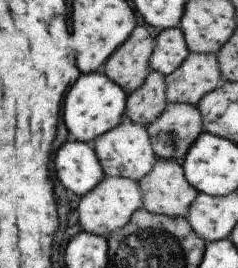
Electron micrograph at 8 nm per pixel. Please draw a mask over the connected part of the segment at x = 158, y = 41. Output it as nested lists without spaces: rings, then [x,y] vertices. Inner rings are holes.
[[[178,27],[162,29],[155,36],[154,51],[150,53],[151,69],[166,76],[177,69],[189,52]]]

